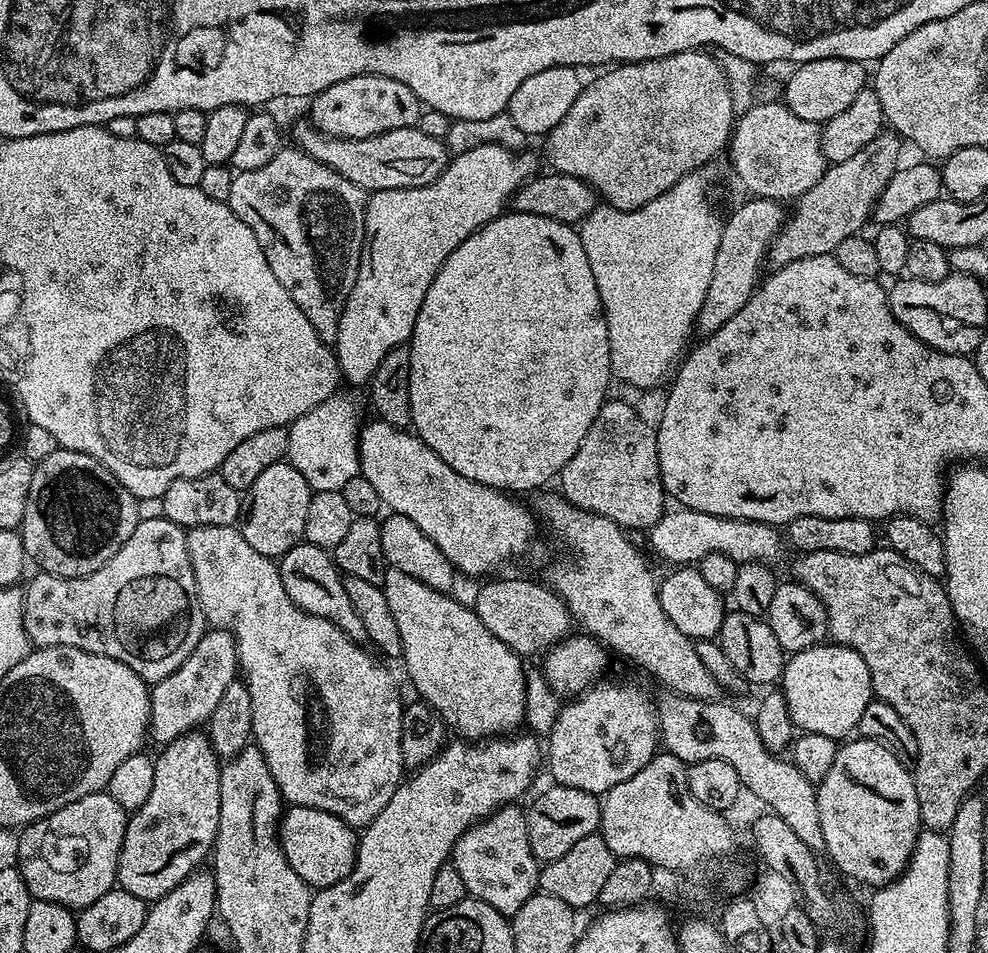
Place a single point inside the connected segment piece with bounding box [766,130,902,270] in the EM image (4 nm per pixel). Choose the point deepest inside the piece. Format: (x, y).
(835, 208)

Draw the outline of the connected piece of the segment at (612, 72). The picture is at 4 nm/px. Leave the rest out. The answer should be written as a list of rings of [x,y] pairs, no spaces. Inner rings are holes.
[[[708,50],[675,52],[657,60],[643,60],[637,64],[618,64],[601,71],[604,73],[593,84],[591,82],[585,83],[584,89],[574,101],[574,106],[570,106],[566,118],[562,118],[562,122],[558,122],[558,126],[554,126],[554,130],[548,132],[546,139],[543,141],[543,144],[545,143],[544,156],[548,159],[549,164],[547,167],[551,171],[570,174],[574,178],[586,182],[598,193],[599,199],[607,207],[629,212],[646,206],[646,202],[654,202],[654,198],[666,194],[666,190],[670,190],[670,186],[677,184],[681,178],[708,166],[704,164],[710,163],[723,148],[725,151],[729,147],[734,121],[738,116],[736,101],[732,98],[729,76],[724,72],[723,63],[719,59],[715,60],[710,53],[711,51]]]

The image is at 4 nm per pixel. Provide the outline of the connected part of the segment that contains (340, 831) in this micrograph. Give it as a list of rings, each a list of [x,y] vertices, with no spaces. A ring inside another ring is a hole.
[[[306,806],[289,807],[281,815],[278,835],[286,862],[294,866],[294,874],[298,874],[298,878],[302,878],[309,889],[329,888],[342,882],[356,861],[357,833],[349,824],[326,810]]]

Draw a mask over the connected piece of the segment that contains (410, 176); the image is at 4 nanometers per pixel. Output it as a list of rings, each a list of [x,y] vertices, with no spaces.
[[[311,119],[300,120],[292,128],[295,147],[310,158],[330,166],[342,178],[369,193],[395,188],[417,188],[434,182],[448,167],[450,152],[445,141],[431,137],[421,128],[399,128],[370,138],[328,136]]]

